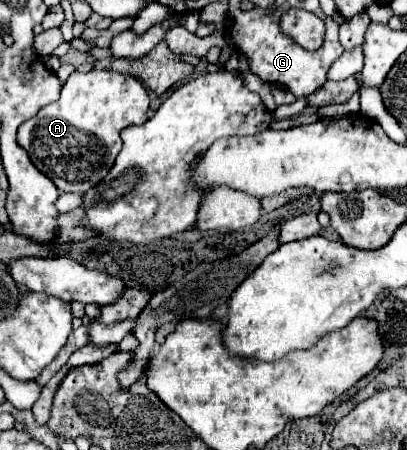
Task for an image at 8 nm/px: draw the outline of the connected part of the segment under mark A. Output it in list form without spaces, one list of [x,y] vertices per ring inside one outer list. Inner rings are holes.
[[[90,69],[86,73],[74,71],[68,81],[62,85],[60,99],[56,103],[46,105],[44,109],[38,111],[36,117],[28,119],[20,129],[18,129],[18,143],[28,151],[30,161],[36,165],[38,171],[42,171],[48,179],[54,181],[54,185],[64,191],[64,193],[86,193],[92,189],[98,181],[104,179],[104,175],[110,171],[114,165],[116,155],[122,149],[122,139],[120,131],[130,125],[144,123],[148,119],[148,93],[144,85],[132,77],[124,75],[112,69]]]

